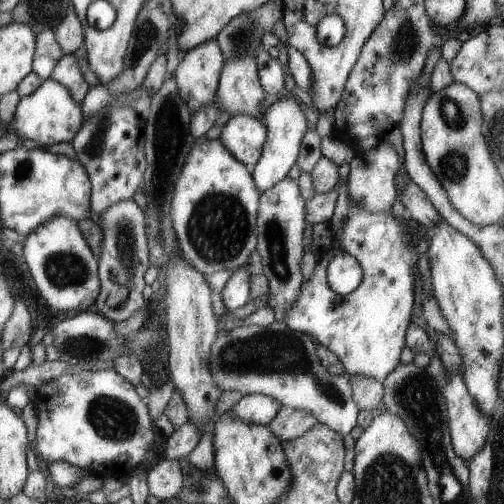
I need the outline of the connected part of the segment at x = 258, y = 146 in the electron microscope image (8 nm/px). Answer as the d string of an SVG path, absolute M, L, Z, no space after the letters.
M246 114L231 117L223 126L219 139L249 171L252 171L263 156L267 136L268 127L264 119Z

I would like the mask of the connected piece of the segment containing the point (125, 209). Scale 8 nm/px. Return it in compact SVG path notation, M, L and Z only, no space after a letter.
M122 200L112 204L99 216L104 238L100 255L100 278L103 290L94 309L112 322L127 321L143 309L144 272L150 268L148 244L144 232L144 214L134 200Z

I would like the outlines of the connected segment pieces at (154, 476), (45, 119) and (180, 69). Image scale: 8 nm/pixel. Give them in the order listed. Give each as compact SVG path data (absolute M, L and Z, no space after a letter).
M161 456L147 474L149 494L156 496L160 502L176 498L183 492L185 480L178 460Z
M46 79L28 96L21 97L14 115L14 129L20 143L44 147L60 142L72 142L84 122L83 103L72 98L71 90L63 83Z
M216 38L181 55L174 78L178 94L186 100L191 114L215 103L224 63Z

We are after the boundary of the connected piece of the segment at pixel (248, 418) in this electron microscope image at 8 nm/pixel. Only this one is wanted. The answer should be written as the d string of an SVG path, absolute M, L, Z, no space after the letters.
M248 394L240 398L236 406L230 409L230 414L240 418L242 422L269 425L278 414L281 405L278 400L266 394Z

